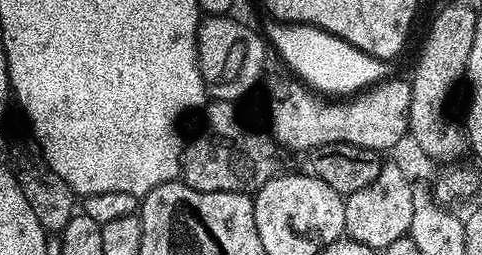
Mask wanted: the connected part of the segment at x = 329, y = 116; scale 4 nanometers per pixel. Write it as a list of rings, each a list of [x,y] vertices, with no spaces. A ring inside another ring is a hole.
[[[290,79],[277,80],[269,88],[274,100],[273,109],[269,112],[269,120],[273,123],[271,135],[282,149],[290,148],[293,152],[308,153],[310,150],[321,148],[324,144],[350,144],[385,154],[388,148],[393,148],[401,139],[406,139],[411,106],[408,79],[382,80],[381,83],[357,92],[344,102],[334,102],[310,90],[301,80]]]

